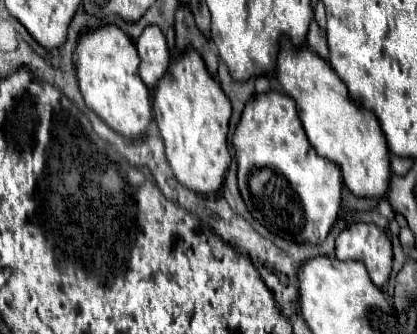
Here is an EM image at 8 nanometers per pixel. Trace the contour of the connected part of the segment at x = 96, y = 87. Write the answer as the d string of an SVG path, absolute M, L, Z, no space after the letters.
M106 25L80 35L76 45L76 75L86 107L98 113L110 129L124 137L138 139L146 133L152 121L150 93L138 77L140 57L132 39L116 25Z

